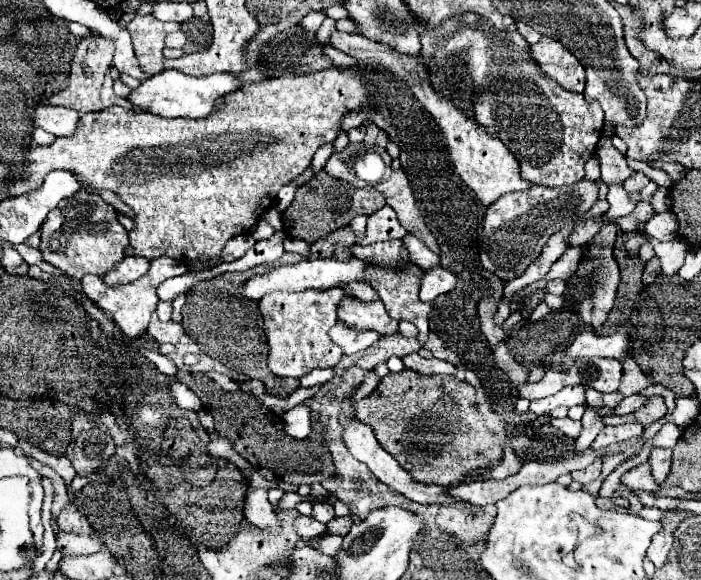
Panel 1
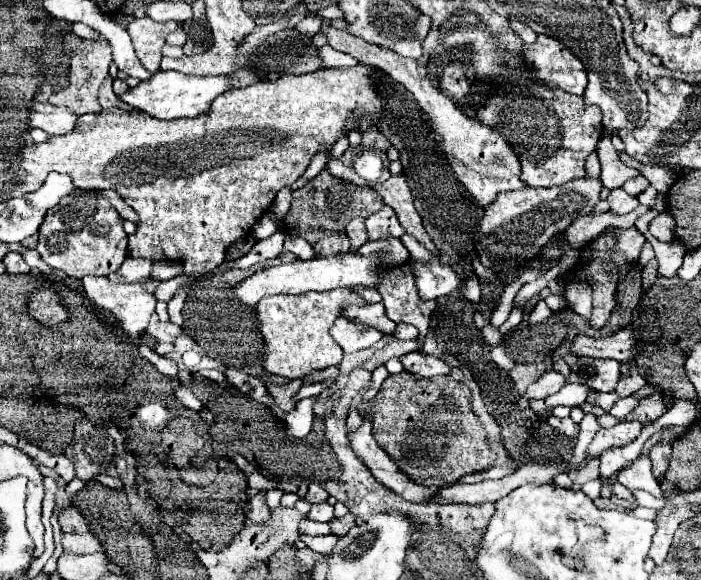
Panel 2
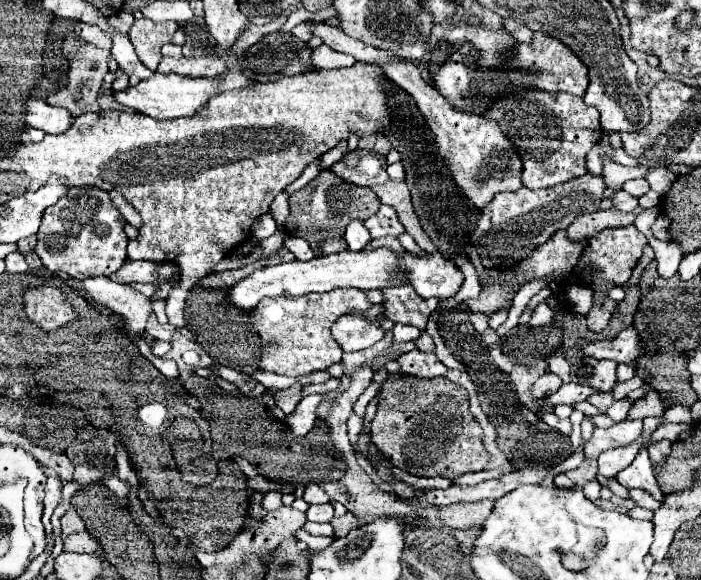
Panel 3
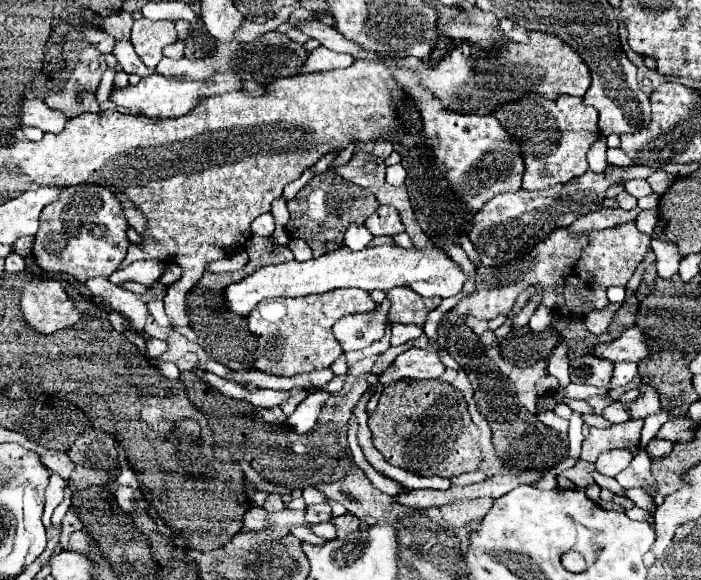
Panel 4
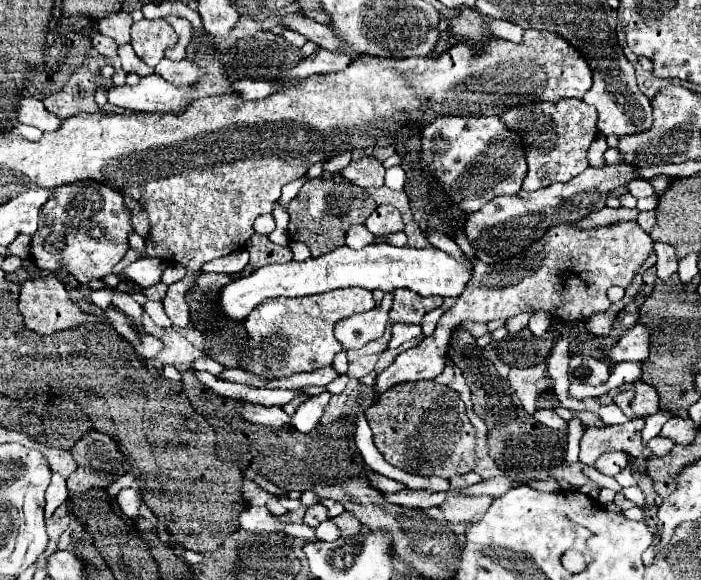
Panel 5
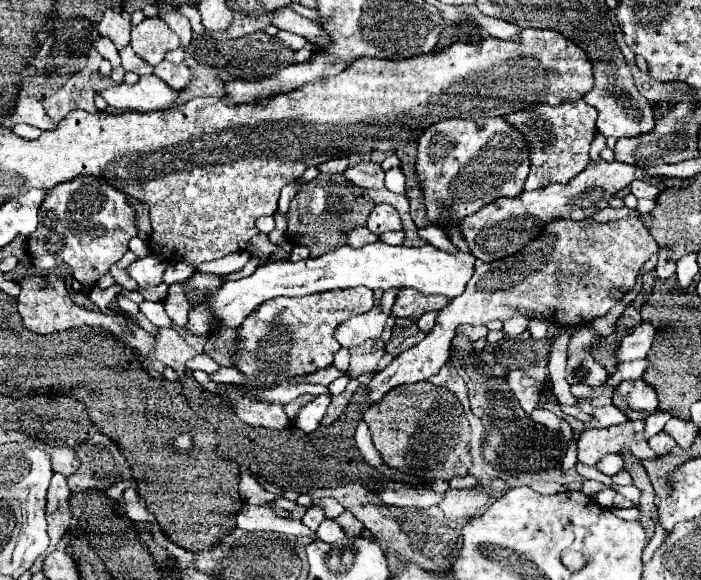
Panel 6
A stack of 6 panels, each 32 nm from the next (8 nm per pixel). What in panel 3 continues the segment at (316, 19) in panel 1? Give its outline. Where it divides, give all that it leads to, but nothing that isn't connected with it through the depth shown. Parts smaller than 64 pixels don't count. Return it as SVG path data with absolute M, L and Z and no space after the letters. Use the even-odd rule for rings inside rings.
M306 20L306 22L300 22L290 34L294 34L296 38L300 38L300 40L310 40L312 38L312 28L316 26L318 22L314 22L314 20Z

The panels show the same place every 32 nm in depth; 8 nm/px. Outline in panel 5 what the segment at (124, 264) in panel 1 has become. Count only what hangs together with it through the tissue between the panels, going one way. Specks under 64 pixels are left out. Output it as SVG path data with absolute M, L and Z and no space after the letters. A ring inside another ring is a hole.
M142 258L132 262L128 268L124 268L120 274L110 274L104 278L110 286L118 286L122 280L132 280L142 288L154 286L160 282L160 276L166 268L166 262L160 258Z

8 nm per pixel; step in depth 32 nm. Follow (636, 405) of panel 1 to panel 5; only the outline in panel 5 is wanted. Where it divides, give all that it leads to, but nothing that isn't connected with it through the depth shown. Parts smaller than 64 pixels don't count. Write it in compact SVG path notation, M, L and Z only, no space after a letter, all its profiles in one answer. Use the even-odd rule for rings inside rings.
M608 404L608 406L604 406L600 412L598 412L598 416L604 420L604 424L606 426L612 426L612 424L624 424L624 422L628 422L628 416L620 410L620 406L618 404Z

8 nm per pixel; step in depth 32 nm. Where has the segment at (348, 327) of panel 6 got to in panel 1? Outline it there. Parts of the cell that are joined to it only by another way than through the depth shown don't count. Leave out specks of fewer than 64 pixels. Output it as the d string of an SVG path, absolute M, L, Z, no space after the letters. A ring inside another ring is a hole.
M338 322L338 324L330 330L332 342L338 344L346 356L348 356L348 354L362 352L364 348L372 346L380 337L381 335L377 332L350 332L350 330L344 330L342 322Z

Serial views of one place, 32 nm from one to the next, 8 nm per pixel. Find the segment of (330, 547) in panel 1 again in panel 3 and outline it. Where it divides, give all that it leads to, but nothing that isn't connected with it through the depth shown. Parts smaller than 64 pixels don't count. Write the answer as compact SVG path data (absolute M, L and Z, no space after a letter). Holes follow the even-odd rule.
M298 530L296 532L296 538L298 540L302 540L308 548L312 548L312 550L322 550L322 548L326 548L326 546L330 546L336 538L328 538L328 536L312 536L312 534L308 534L308 532L304 532L304 530Z

